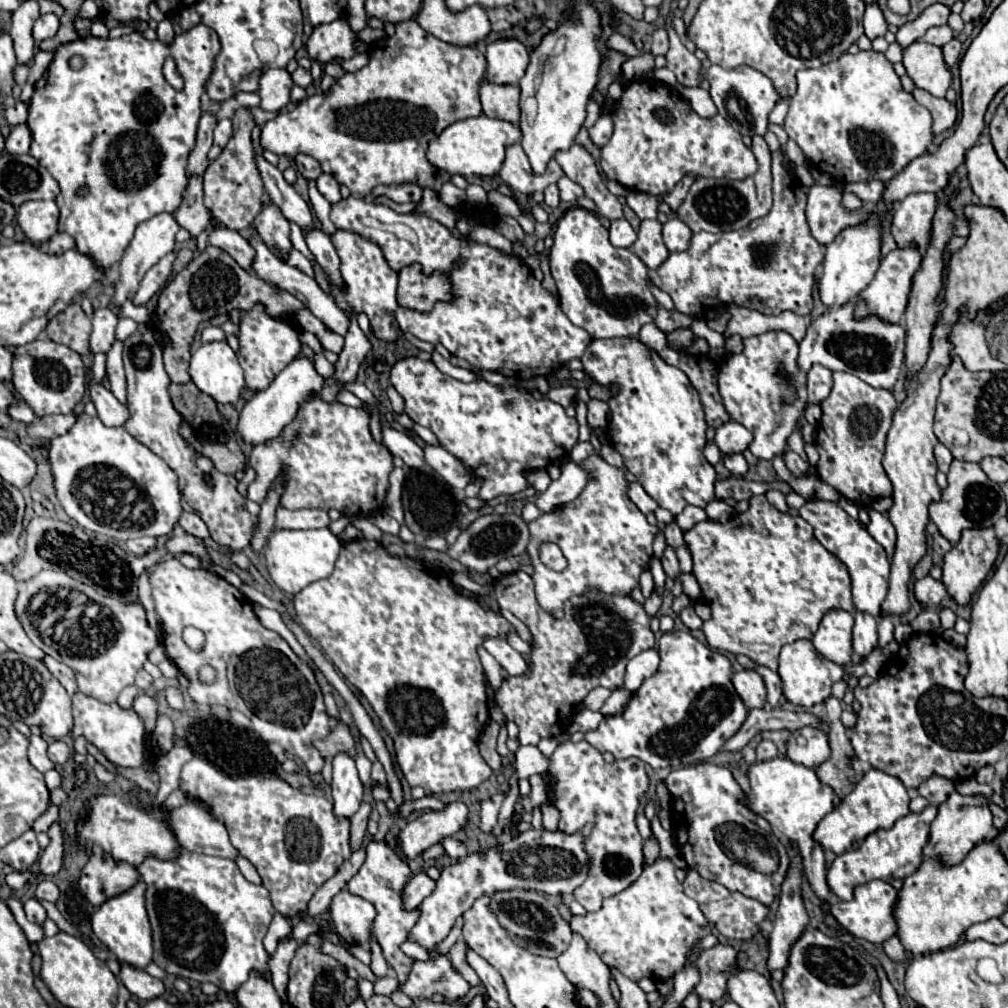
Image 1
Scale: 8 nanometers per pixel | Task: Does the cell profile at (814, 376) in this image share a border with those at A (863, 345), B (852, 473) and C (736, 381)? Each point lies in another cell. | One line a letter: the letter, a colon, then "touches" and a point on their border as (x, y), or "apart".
A: touches (822, 365)
B: touches (830, 390)
C: touches (806, 390)

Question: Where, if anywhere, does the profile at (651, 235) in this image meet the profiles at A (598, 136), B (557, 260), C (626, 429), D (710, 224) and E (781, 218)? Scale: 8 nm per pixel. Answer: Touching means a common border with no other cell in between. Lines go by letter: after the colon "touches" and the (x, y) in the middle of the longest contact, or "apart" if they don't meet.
A: apart
B: touches (639, 258)
C: apart
D: apart
E: touches (660, 264)

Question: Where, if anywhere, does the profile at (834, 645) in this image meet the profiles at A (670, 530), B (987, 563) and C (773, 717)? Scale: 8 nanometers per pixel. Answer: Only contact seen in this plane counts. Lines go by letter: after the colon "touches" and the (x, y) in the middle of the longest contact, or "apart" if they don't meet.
A: apart
B: apart
C: apart

